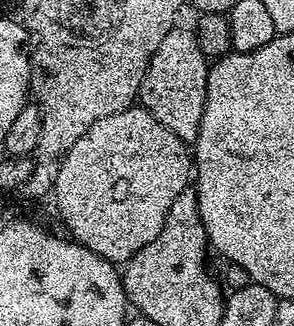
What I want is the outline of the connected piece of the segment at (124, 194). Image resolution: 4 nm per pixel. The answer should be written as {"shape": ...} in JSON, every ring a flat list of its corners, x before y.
{"shape":[[134,105,95,121,95,125,91,125,75,145,71,145,59,165,59,177,55,177,51,199,57,202,57,211,70,231,68,234,72,242,91,249,91,253,108,259,114,265,121,265,159,237,167,209,171,209,175,197,179,197,190,183,190,148,182,139,175,137,167,125,159,125,152,113]]}

